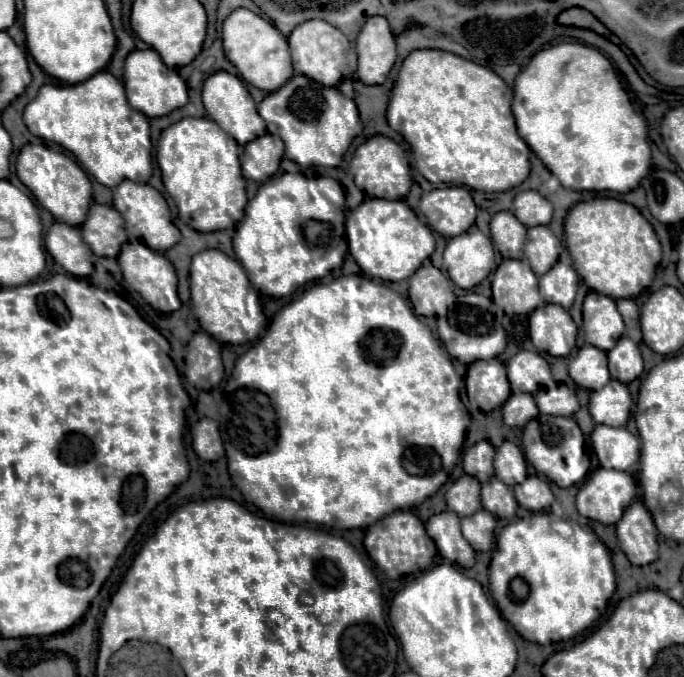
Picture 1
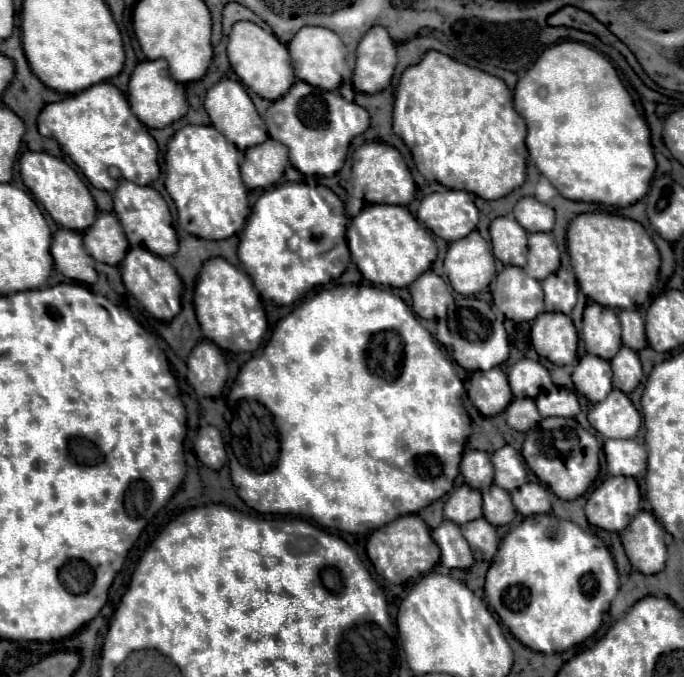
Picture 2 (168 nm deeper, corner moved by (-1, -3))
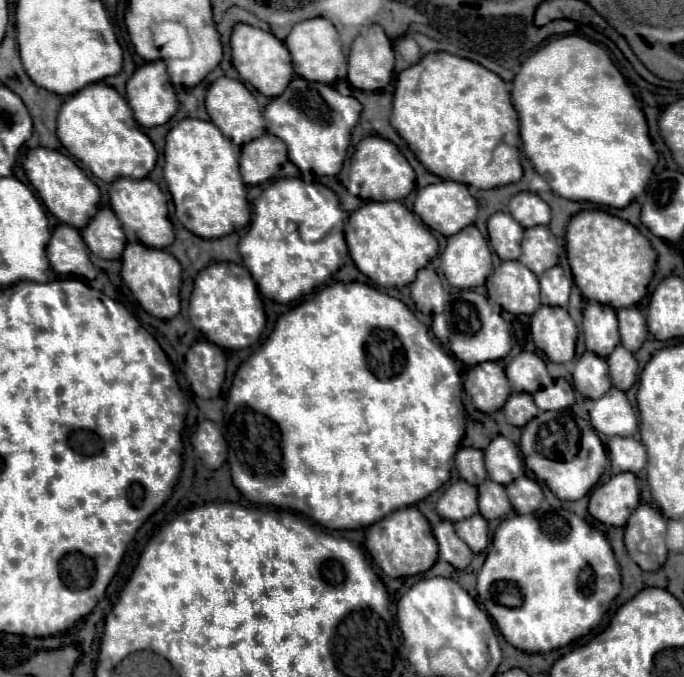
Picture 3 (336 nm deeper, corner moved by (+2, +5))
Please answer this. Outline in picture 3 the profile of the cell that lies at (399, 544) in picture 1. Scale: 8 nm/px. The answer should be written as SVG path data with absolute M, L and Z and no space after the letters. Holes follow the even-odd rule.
M403 507L373 523L367 529L365 547L371 553L373 561L383 569L389 577L409 577L423 573L433 567L437 561L437 539L431 533L429 521L417 507Z

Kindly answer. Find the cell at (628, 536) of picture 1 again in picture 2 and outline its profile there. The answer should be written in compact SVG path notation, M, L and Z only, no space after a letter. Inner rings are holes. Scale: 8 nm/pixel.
M640 511L622 535L622 545L634 569L652 575L664 569L666 545L664 527L650 511Z

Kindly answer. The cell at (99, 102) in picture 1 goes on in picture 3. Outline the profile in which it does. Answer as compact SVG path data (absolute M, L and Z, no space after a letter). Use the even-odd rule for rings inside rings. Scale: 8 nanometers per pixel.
M105 83L87 85L63 101L57 115L57 137L75 159L103 181L115 181L117 177L143 179L157 161L153 141L137 125L127 101Z

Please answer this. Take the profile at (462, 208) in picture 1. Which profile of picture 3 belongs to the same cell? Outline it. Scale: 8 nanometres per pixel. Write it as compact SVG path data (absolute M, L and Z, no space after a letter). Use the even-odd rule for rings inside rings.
M441 181L437 185L427 185L417 193L413 211L433 231L449 237L459 233L465 225L475 223L477 203L467 185Z

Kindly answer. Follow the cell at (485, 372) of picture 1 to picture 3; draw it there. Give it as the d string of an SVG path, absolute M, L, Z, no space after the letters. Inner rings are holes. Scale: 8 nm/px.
M487 361L469 369L465 393L473 399L479 411L493 413L505 405L511 389L503 367L495 361Z

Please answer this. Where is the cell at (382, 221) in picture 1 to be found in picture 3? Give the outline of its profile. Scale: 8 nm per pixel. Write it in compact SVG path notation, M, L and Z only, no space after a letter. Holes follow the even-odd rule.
M367 201L351 213L344 227L345 241L357 269L383 287L409 285L417 271L437 255L437 239L399 201Z

